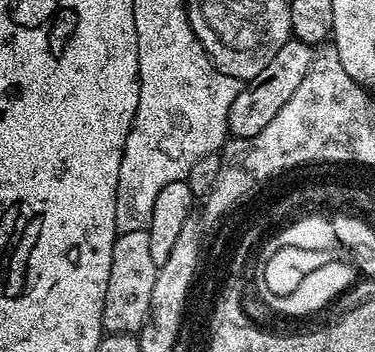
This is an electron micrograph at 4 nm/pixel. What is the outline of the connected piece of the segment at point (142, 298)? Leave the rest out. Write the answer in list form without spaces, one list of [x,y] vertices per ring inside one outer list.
[[[145,229],[119,233],[112,247],[112,271],[108,275],[108,291],[104,299],[102,327],[107,334],[137,335],[151,320],[152,291],[156,287],[158,266],[152,263],[150,234]]]

